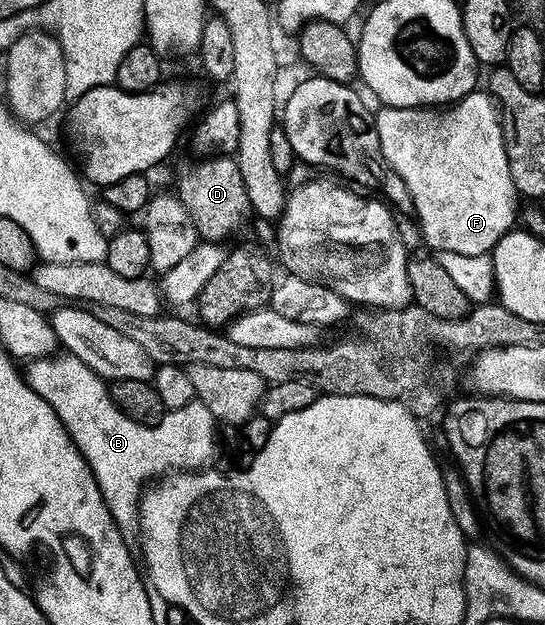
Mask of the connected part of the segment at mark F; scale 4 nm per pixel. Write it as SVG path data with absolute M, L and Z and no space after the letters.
M476 89L463 99L458 100L454 105L448 106L446 109L428 109L425 107L389 107L380 106L374 112L375 128L379 134L381 141L381 149L383 150L383 162L387 164L391 170L396 171L401 177L401 181L405 181L405 185L411 194L411 206L413 208L414 218L419 224L419 232L423 235L424 244L429 248L436 247L436 252L450 253L453 255L487 255L494 251L497 241L501 241L501 237L512 230L517 223L517 207L515 211L515 199L517 200L517 192L515 182L509 173L509 161L505 153L505 141L503 140L503 124L501 116L497 110L497 104L486 90Z

